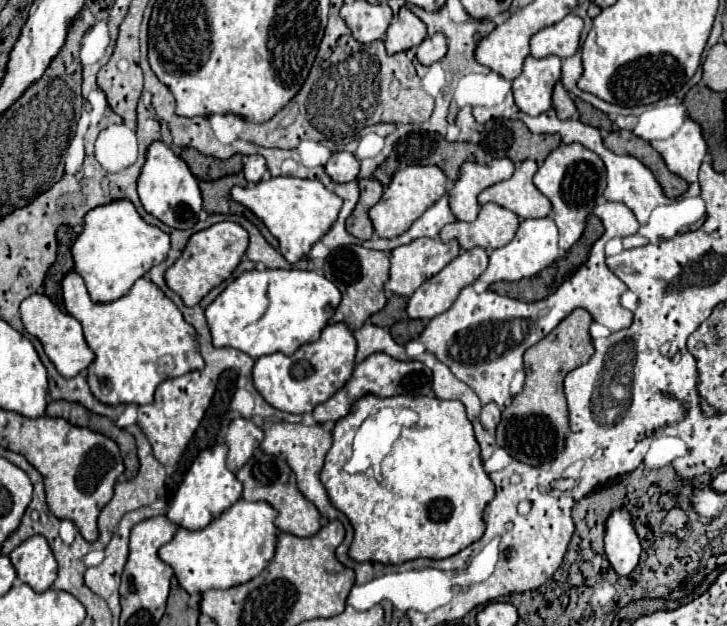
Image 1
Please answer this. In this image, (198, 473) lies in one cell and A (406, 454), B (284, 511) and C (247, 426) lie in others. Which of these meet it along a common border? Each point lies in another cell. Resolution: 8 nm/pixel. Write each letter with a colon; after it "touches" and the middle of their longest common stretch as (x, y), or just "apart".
A: apart
B: touches (240, 483)
C: touches (225, 459)

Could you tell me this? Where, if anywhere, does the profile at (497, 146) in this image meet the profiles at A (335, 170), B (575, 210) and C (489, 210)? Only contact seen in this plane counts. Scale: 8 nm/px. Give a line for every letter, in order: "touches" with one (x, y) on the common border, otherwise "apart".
A: apart
B: touches (550, 152)
C: apart

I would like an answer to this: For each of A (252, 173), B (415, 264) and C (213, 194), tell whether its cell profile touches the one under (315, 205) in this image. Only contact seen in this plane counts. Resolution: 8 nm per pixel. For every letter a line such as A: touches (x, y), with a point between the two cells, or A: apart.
A: touches (258, 182)
B: apart
C: touches (237, 185)

